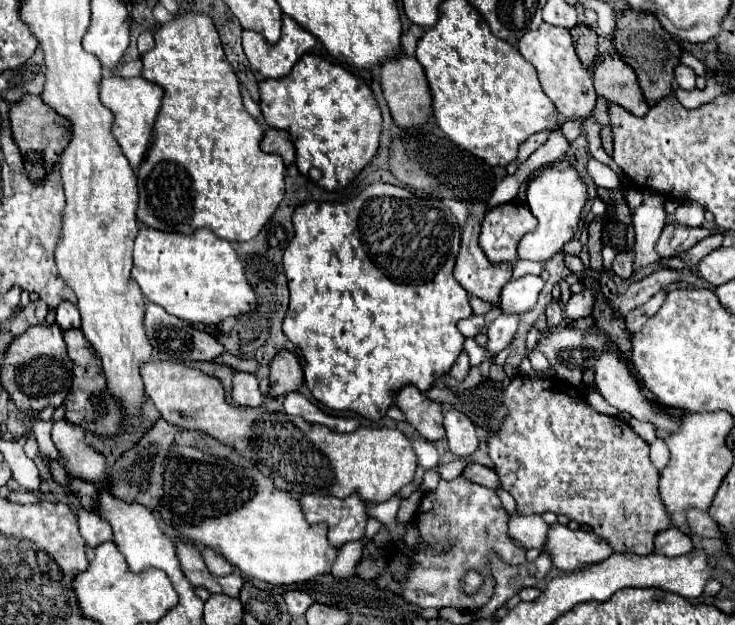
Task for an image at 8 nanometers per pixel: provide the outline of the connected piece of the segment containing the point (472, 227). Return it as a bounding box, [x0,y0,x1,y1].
[454,216,512,306]

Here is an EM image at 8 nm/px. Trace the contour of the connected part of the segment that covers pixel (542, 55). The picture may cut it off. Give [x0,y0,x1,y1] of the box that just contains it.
[518,24,596,120]

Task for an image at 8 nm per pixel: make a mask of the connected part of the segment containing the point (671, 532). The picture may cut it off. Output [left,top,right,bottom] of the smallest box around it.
[654,528,692,556]

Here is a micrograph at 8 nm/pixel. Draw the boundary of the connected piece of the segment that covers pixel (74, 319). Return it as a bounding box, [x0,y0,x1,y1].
[56,302,80,330]

